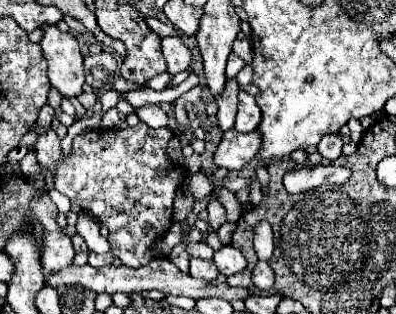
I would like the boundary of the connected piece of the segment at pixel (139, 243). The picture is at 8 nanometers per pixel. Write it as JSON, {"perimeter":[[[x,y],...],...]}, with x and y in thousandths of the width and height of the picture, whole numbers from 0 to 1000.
{"perimeter":[[[361,385],[326,411],[235,411],[184,443],[174,500],[139,545],[139,602],[275,729],[280,799],[321,850],[376,844],[396,742],[412,755],[432,723],[442,615],[472,564],[467,532],[422,500],[432,436],[427,404],[381,411]]]}

